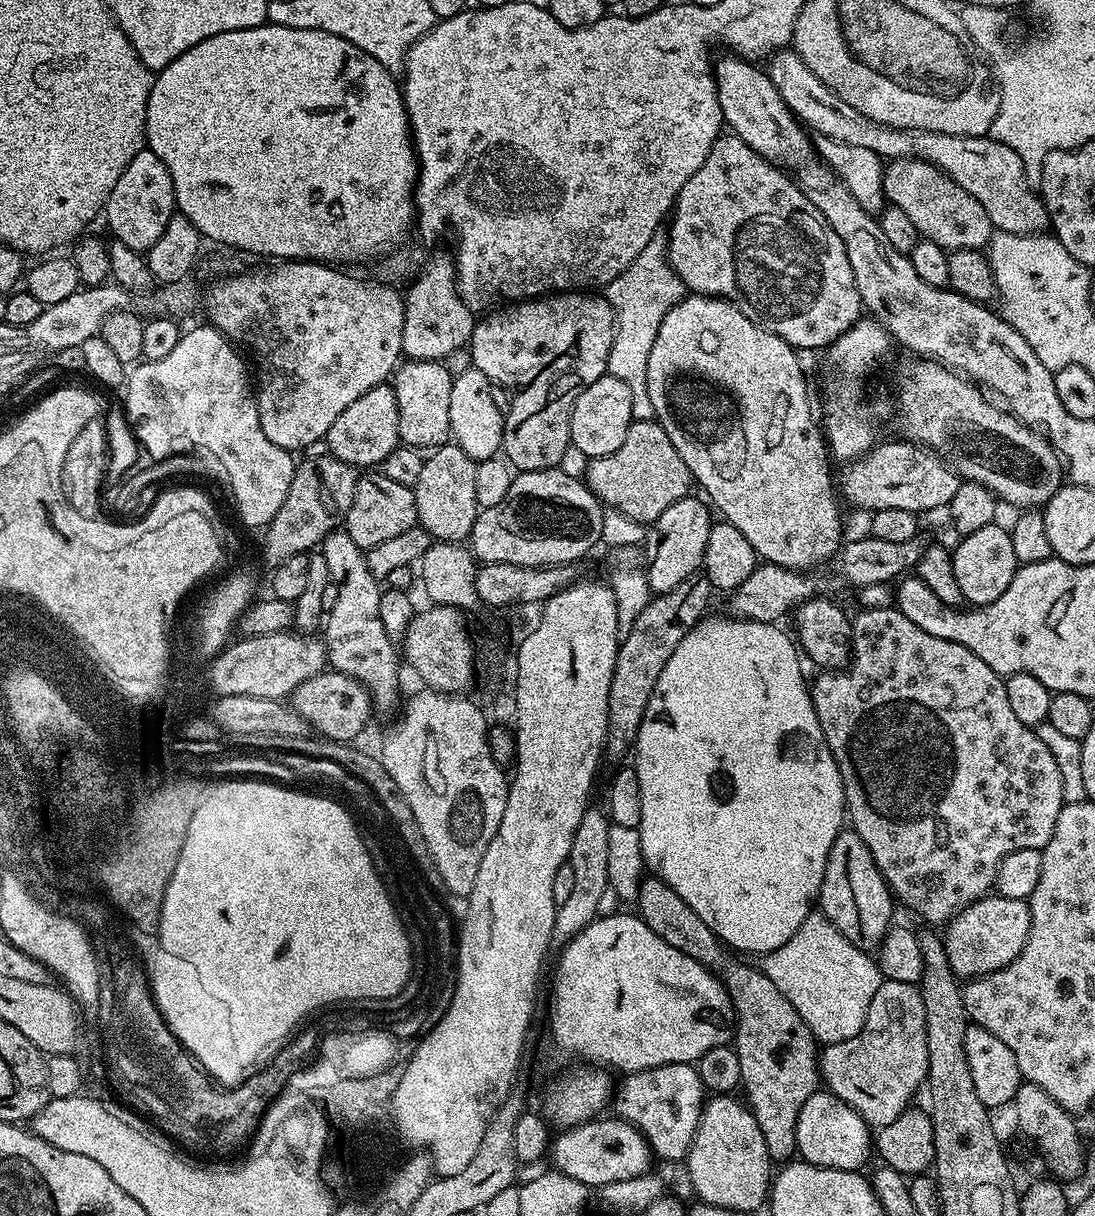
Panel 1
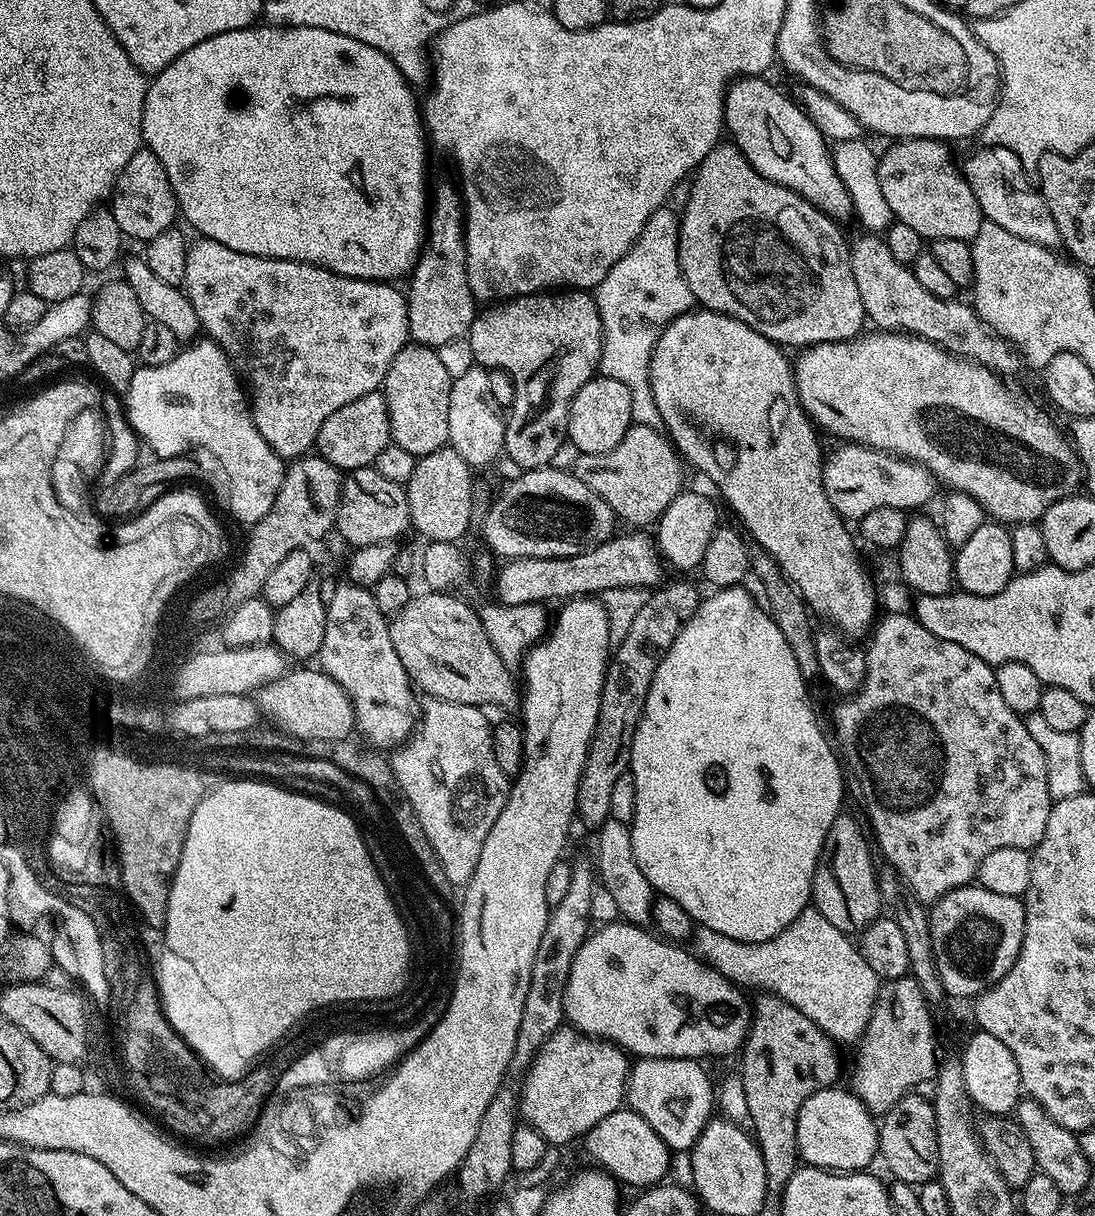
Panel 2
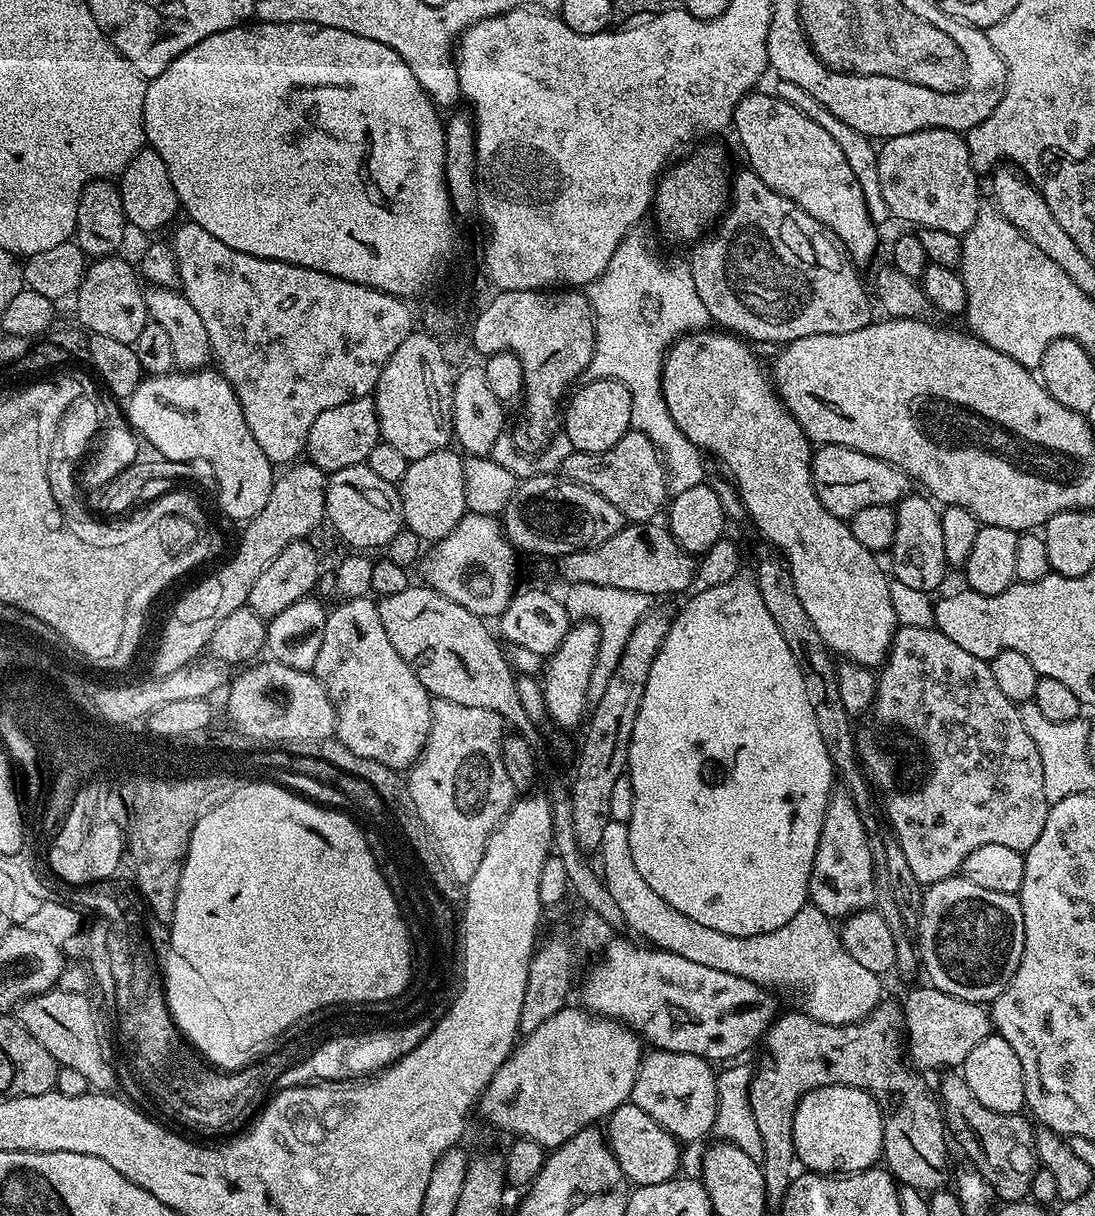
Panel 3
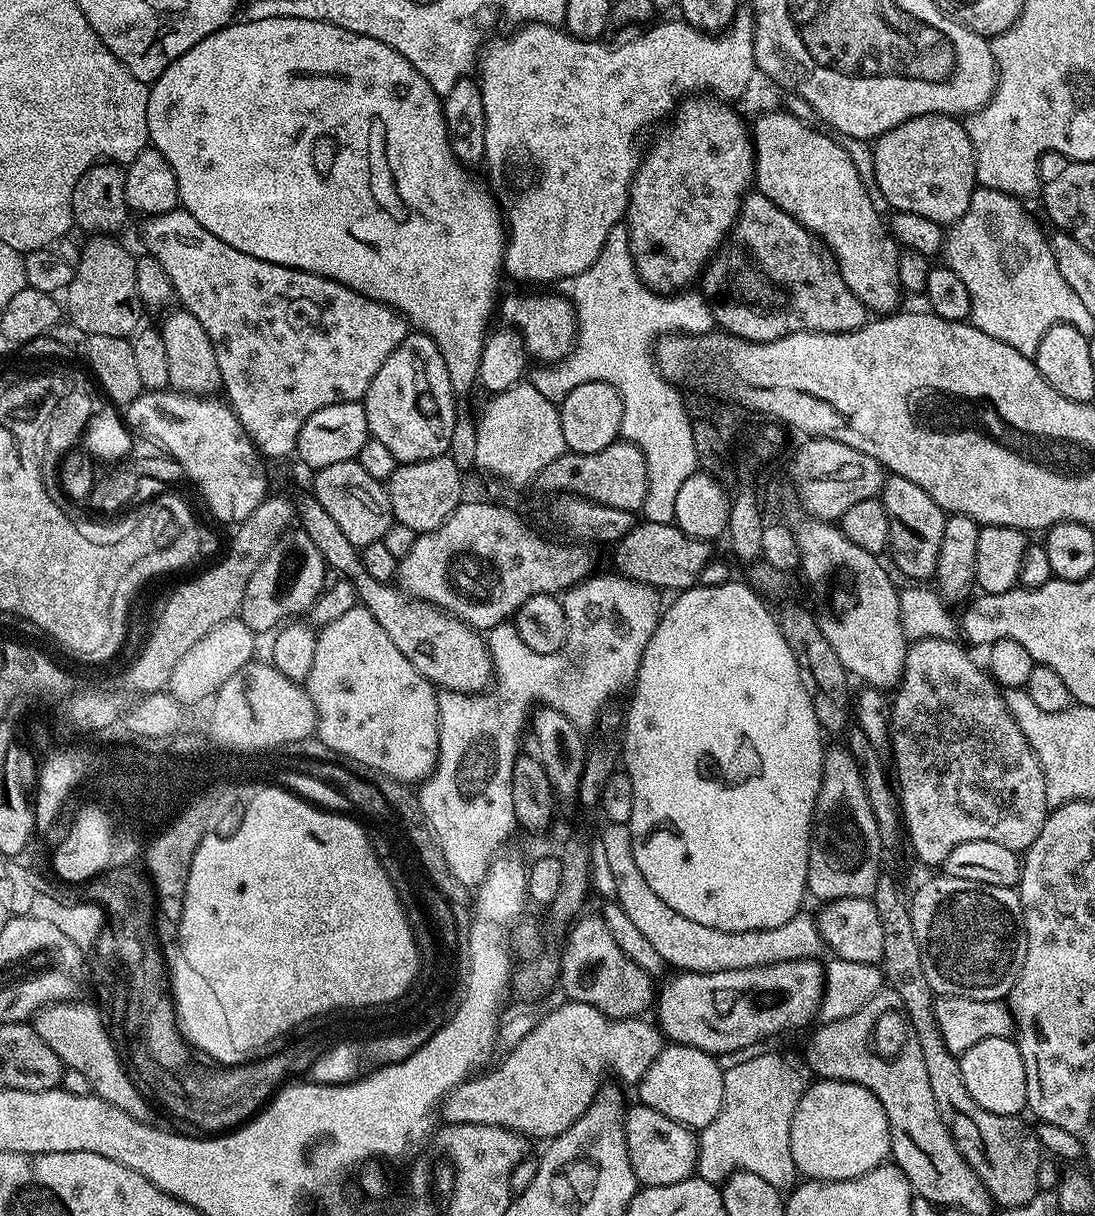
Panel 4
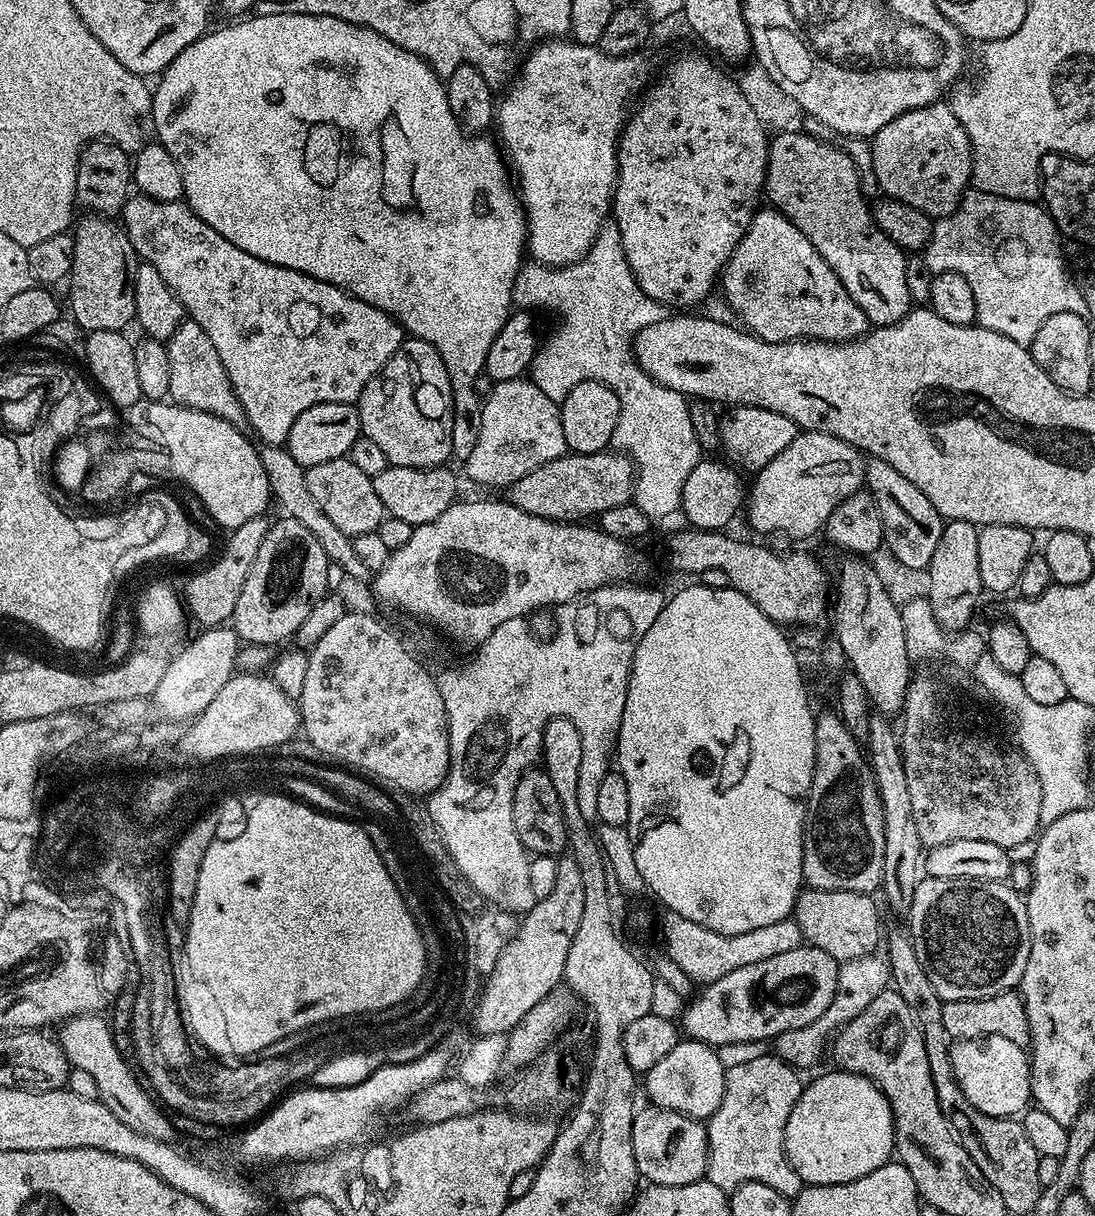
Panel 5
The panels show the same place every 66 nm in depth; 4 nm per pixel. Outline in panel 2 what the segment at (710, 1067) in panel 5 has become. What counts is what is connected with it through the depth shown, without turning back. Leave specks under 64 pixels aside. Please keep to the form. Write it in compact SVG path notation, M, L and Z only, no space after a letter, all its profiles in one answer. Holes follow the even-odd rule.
M645 1056L628 1069L627 1107L642 1114L654 1128L654 1134L658 1134L673 1153L693 1148L704 1127L713 1119L714 1084L712 1088L712 1080L704 1066L698 1060Z

